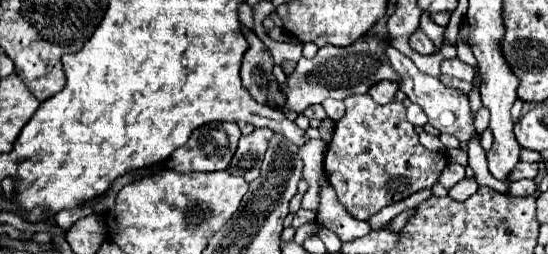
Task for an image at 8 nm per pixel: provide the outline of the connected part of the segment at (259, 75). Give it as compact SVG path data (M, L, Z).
M245 30L245 38L249 42L249 50L243 56L241 64L241 80L243 86L249 90L249 94L259 102L265 104L269 98L275 102L283 102L283 94L279 92L277 80L271 72L273 68L273 56L269 48L249 30Z

